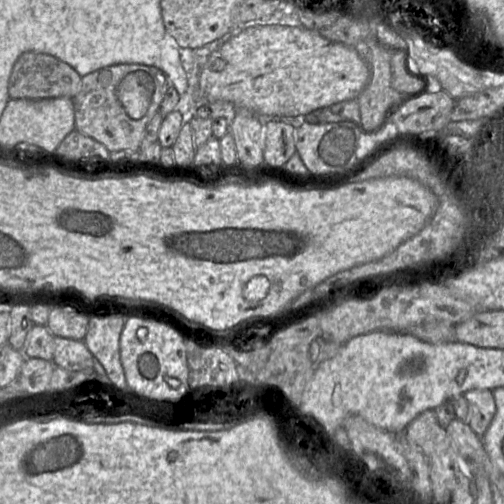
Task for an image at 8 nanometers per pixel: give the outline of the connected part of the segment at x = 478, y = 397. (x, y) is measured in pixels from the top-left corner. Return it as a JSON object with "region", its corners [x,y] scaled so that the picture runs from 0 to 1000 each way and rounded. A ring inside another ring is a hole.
{"region":[[[933,774],[921,788],[931,800],[931,845],[956,867],[984,819],[978,780],[974,774]]]}

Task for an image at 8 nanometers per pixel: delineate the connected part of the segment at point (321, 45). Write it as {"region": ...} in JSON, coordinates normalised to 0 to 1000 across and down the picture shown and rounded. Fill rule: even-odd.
{"region":[[[504,52],[482,60],[423,103],[397,147],[397,175],[415,202],[450,200],[470,218],[548,232],[587,232],[679,202],[708,196],[732,163],[734,141],[708,101],[657,83],[603,54]]]}

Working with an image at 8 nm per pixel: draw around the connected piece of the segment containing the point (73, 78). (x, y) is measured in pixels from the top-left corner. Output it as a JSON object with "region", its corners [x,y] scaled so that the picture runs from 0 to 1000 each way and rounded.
{"region":[[[50,103],[30,123],[16,165],[22,196],[145,194],[157,181],[163,153],[133,125],[107,111]]]}

